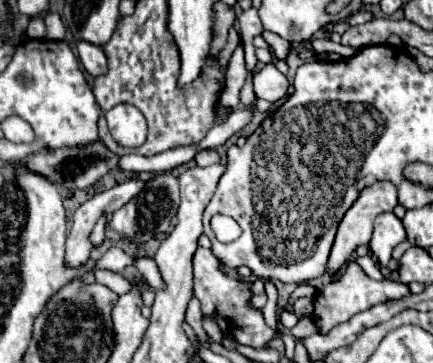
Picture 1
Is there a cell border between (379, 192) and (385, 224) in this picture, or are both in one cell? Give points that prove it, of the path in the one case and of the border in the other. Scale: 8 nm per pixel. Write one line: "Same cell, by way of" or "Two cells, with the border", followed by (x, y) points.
Two cells, with the border (368, 245), (372, 238), (372, 233), (374, 230), (374, 221), (377, 219), (377, 216), (380, 216), (385, 212), (393, 211)

